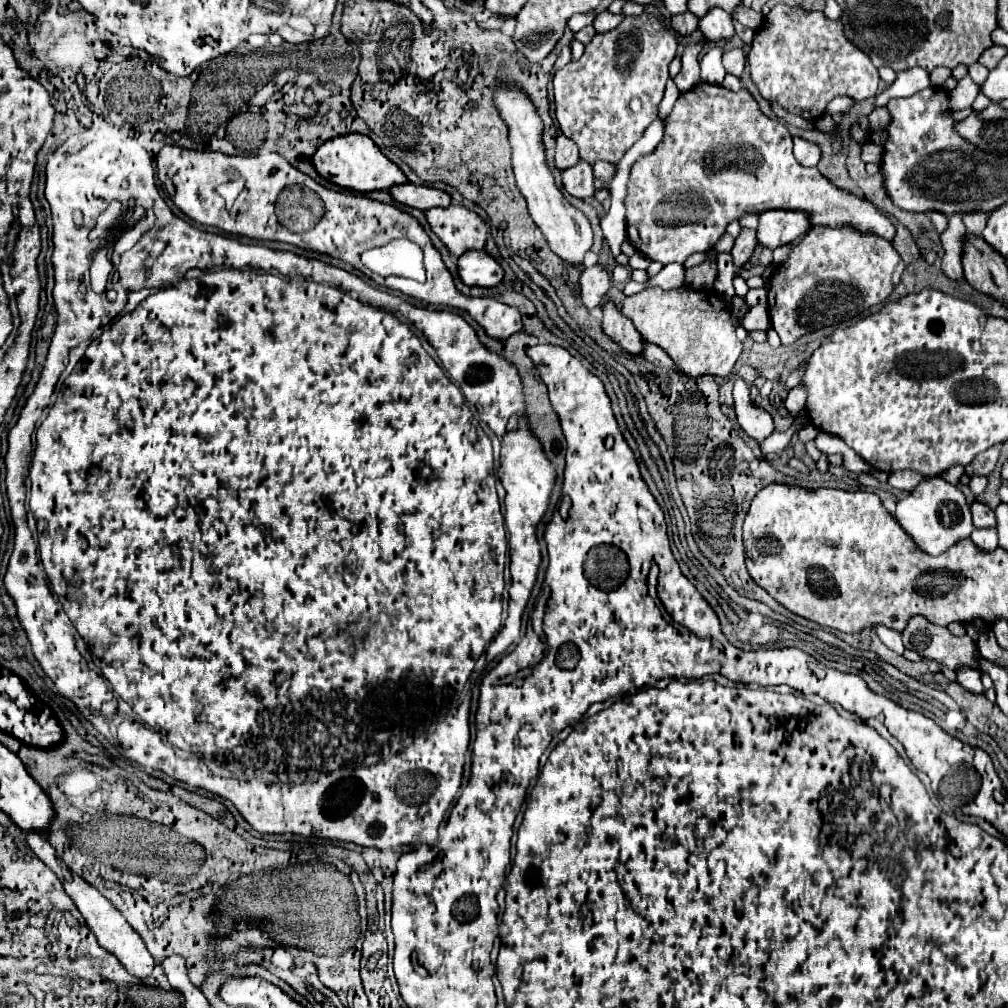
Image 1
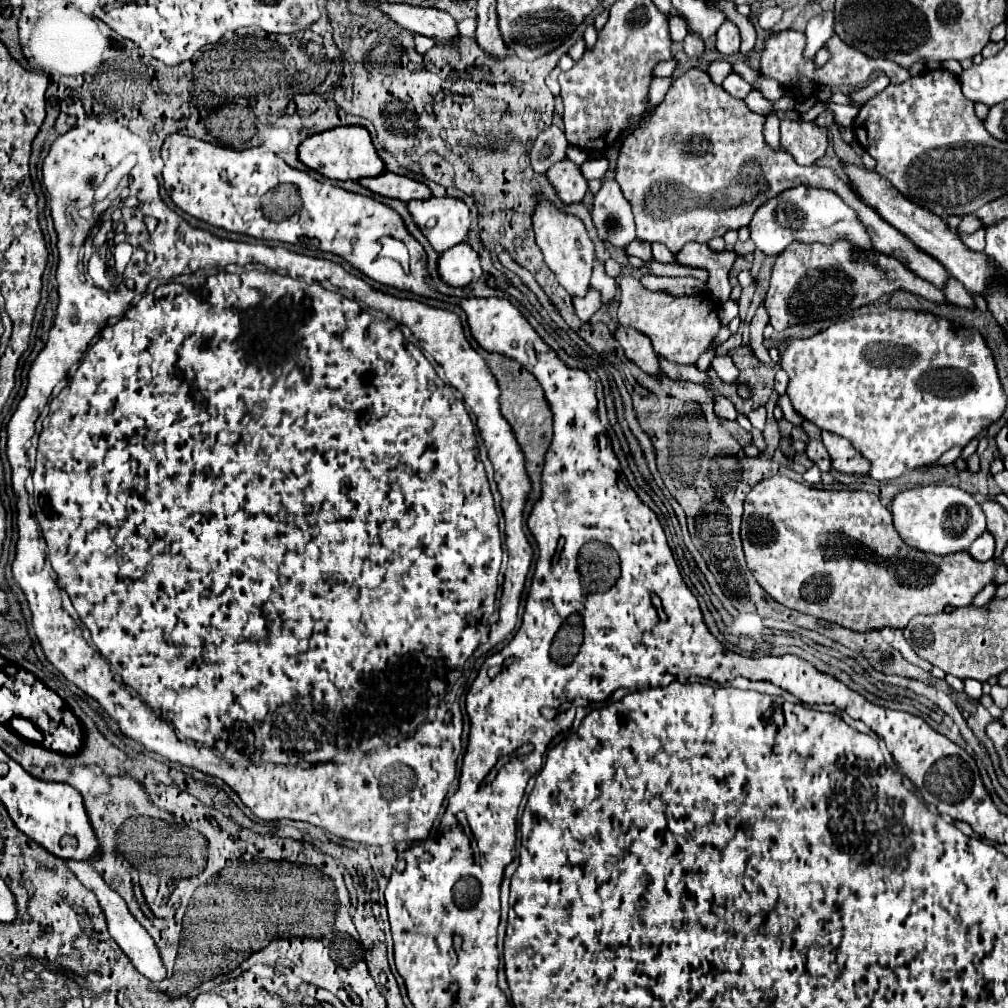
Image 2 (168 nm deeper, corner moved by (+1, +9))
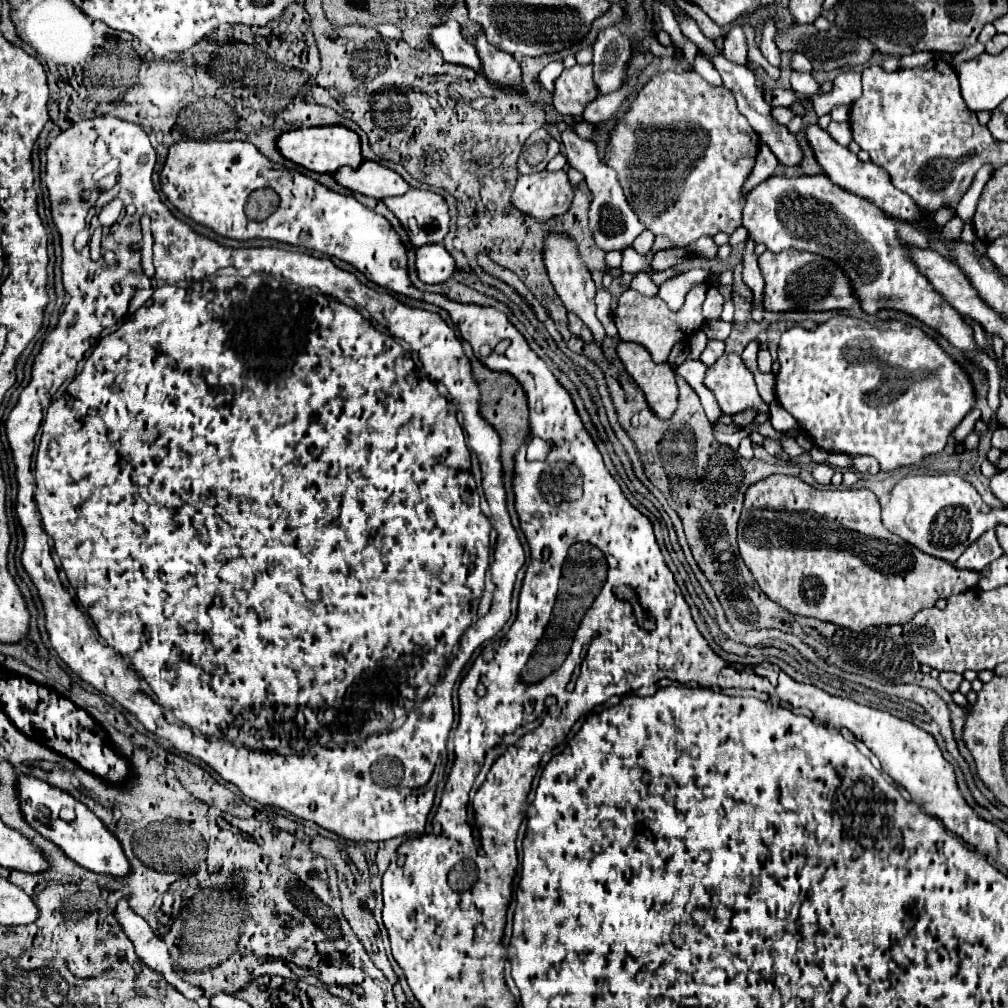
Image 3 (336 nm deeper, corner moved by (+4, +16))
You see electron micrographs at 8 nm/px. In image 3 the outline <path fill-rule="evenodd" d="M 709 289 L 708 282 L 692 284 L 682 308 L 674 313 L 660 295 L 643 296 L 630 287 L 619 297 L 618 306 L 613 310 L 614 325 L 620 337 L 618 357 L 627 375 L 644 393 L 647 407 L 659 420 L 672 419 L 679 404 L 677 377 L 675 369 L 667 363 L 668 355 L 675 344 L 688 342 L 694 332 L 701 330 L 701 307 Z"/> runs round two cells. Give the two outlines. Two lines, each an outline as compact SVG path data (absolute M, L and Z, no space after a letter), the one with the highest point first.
M708 282L692 284L682 308L674 313L660 295L643 296L630 287L619 297L618 306L613 310L614 325L616 325L620 341L638 344L648 351L649 356L652 356L652 361L657 364L667 362L668 355L675 344L688 342L694 332L701 330L703 323L701 307L709 289Z
M620 341L617 352L623 368L627 371L627 375L631 376L632 381L644 393L645 403L647 403L649 410L652 410L653 415L656 415L657 419L662 421L672 419L679 404L679 389L675 369L668 365L667 362L657 364L652 361L652 356L649 356L648 351L642 349L638 344Z

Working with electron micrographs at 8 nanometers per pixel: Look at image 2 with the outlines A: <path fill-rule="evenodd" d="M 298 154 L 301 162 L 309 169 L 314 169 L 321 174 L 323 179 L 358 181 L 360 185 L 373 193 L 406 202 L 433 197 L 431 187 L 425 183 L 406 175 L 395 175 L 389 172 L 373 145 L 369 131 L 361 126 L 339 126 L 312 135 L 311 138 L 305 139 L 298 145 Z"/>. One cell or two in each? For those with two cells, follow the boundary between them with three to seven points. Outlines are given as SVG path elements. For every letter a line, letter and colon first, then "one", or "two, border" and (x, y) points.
A: two, border (387, 171), (376, 176), (361, 178), (358, 181)

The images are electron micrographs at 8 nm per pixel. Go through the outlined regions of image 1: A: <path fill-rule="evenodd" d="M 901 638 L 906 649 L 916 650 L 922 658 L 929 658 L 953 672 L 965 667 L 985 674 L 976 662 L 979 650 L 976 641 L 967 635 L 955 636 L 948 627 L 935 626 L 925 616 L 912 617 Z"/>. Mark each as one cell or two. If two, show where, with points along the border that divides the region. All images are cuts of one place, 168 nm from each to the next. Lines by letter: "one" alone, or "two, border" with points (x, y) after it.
A: one

